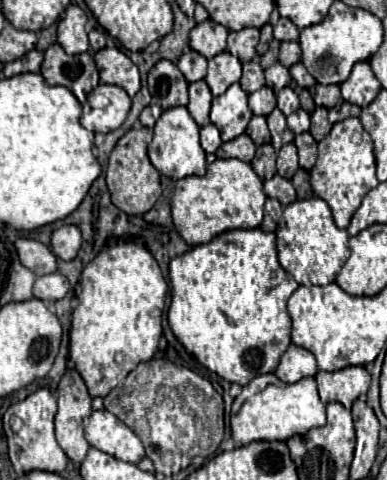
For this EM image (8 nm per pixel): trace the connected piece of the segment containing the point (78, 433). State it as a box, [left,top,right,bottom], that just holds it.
[55,370,91,464]

